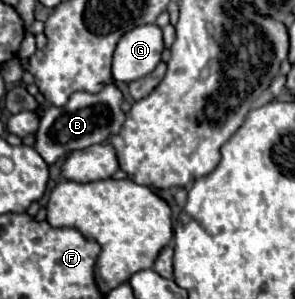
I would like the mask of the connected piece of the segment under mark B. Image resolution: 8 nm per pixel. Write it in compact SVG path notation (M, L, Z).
M115 82L103 84L101 92L97 92L97 94L75 92L65 106L61 106L61 108L51 106L43 112L39 130L35 132L33 148L47 162L47 166L53 166L59 158L67 156L69 152L107 142L109 136L119 134L119 130L125 122L125 112L121 108L121 104L123 104L123 94Z

